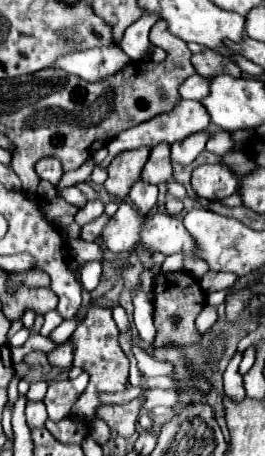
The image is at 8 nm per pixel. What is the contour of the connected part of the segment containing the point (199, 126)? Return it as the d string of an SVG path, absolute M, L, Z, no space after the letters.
M182 100L178 102L178 106L174 108L174 114L160 114L158 118L152 118L150 122L142 122L130 130L124 130L122 134L118 134L114 140L108 142L108 158L104 162L100 162L98 166L100 168L108 168L108 162L114 154L122 152L122 150L132 150L134 146L154 146L158 142L168 142L168 144L174 144L174 142L180 142L184 140L186 136L190 134L196 134L196 132L206 132L210 128L212 120L210 120L210 114L206 112L206 108L200 104L200 102L194 102L194 100Z

